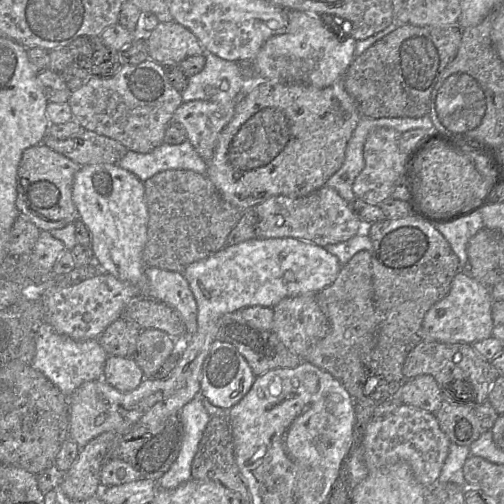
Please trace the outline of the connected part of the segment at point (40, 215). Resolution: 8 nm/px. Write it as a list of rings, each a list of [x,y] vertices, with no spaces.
[[[44,143],[24,150],[17,169],[16,208],[19,215],[30,220],[40,231],[61,229],[79,219],[72,200],[74,176],[80,165],[68,157],[54,151]]]

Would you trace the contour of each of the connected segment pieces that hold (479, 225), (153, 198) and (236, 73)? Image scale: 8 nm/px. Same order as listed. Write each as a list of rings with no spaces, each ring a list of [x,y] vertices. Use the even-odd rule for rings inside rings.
[[[476,211],[456,221],[434,225],[434,227],[458,257],[458,270],[462,270],[468,262],[467,244],[469,240],[484,227],[481,212]]]
[[[165,170],[143,182],[148,209],[147,241],[142,260],[145,267],[183,273],[194,262],[224,248],[242,211],[226,201],[206,174],[191,170]]]
[[[205,53],[205,57],[203,69],[189,77],[187,87],[180,93],[182,102],[206,100],[227,104],[235,101],[236,95],[245,91],[238,63],[211,53]]]

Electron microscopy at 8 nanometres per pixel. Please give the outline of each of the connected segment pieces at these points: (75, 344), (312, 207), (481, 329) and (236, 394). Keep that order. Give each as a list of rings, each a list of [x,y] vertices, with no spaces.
[[[42,322],[36,332],[35,354],[30,364],[69,397],[82,383],[103,377],[107,357],[98,339],[77,341],[58,333],[47,322]]]
[[[328,186],[301,198],[274,196],[255,206],[253,211],[258,218],[255,238],[293,238],[322,248],[348,241],[367,227],[355,215],[351,205]]]
[[[458,272],[451,284],[449,293],[424,316],[423,340],[447,344],[473,344],[492,336],[492,304],[490,289],[475,280],[470,274]]]
[[[215,339],[204,358],[200,378],[200,396],[207,398],[213,405],[223,409],[230,409],[238,403],[250,390],[255,375],[248,362],[232,344]]]

